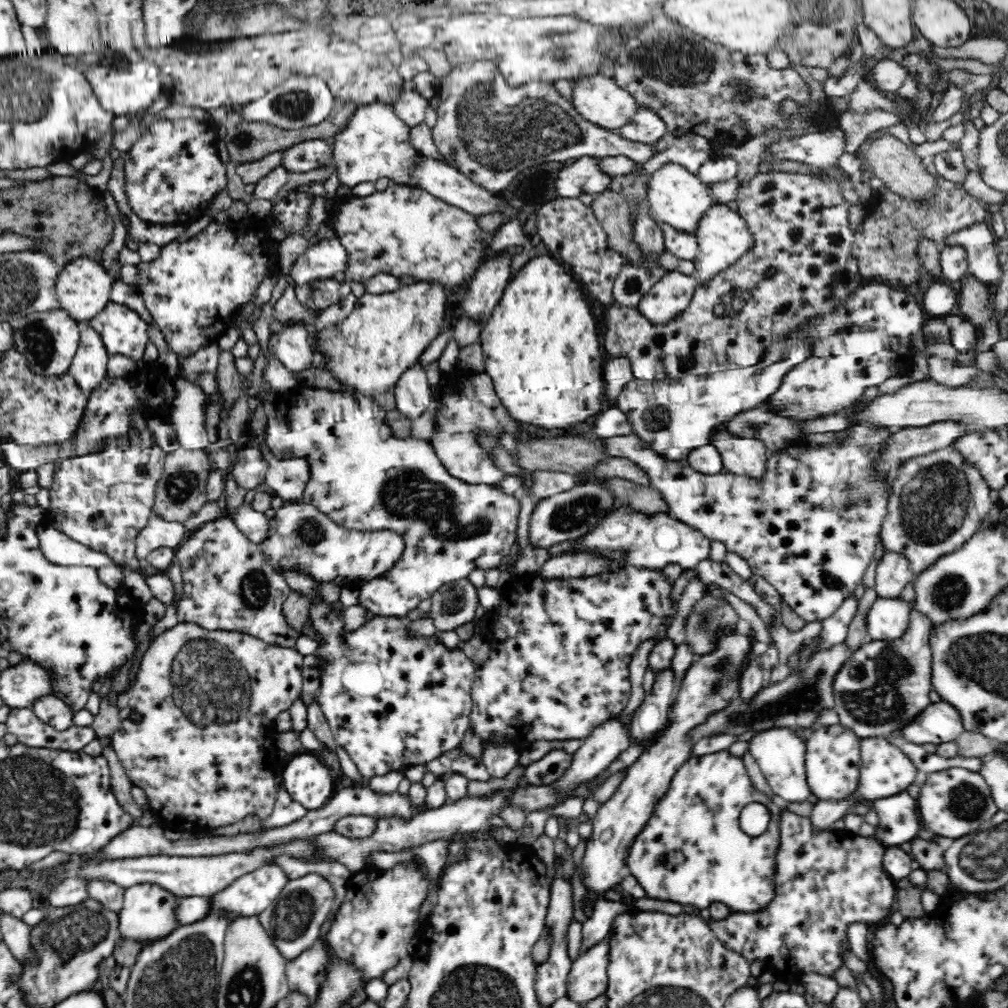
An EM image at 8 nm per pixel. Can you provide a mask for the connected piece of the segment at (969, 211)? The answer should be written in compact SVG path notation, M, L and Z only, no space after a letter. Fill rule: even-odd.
M942 175L933 176L935 183L933 193L927 199L908 199L888 188L886 183L872 192L871 197L865 202L863 220L855 230L855 240L851 255L860 263L859 275L867 281L870 278L884 278L894 284L902 286L917 286L918 280L927 274L925 266L918 262L916 247L923 239L934 241L939 250L947 245L947 239L974 224L986 223L991 225L991 214L988 206L980 204L978 199L970 195L964 188L963 183L946 180Z

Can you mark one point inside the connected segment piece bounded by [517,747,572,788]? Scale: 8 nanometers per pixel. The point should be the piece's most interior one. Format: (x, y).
(543, 772)

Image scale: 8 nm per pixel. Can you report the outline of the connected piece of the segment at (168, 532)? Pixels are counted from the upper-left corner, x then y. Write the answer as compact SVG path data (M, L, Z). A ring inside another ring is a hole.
M152 515L148 526L140 531L135 540L134 556L142 560L152 550L163 546L176 549L188 536L181 522L166 522L158 515Z

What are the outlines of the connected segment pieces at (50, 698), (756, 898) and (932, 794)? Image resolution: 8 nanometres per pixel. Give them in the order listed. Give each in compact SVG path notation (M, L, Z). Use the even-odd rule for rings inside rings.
M52 693L37 696L37 699L33 700L31 709L34 716L40 721L48 724L58 731L64 731L66 728L72 725L72 716L74 716L74 710L70 710L68 705L64 705L62 700Z
M722 750L710 754L704 754L702 756L691 756L681 768L678 768L676 774L672 778L668 792L654 805L653 813L650 815L645 827L637 834L636 840L632 840L628 852L626 852L625 858L625 872L631 874L636 878L638 884L645 892L645 896L648 898L658 900L670 900L672 902L678 902L680 904L693 904L696 906L697 911L703 908L709 908L714 903L725 904L732 912L741 912L742 914L756 914L764 908L770 906L770 902L774 900L774 866L775 857L778 856L779 846L781 844L780 836L780 812L782 809L776 805L767 795L756 789L744 766L744 760L742 756L736 756L729 751ZM759 802L768 807L770 813L770 822L768 828L759 834L758 836L750 836L742 830L739 825L739 818L742 812L742 808L747 804ZM660 856L666 856L667 861L660 861Z
M946 768L940 772L923 775L921 791L917 800L924 826L931 832L958 839L965 834L978 830L999 811L990 787L984 776L966 768Z

